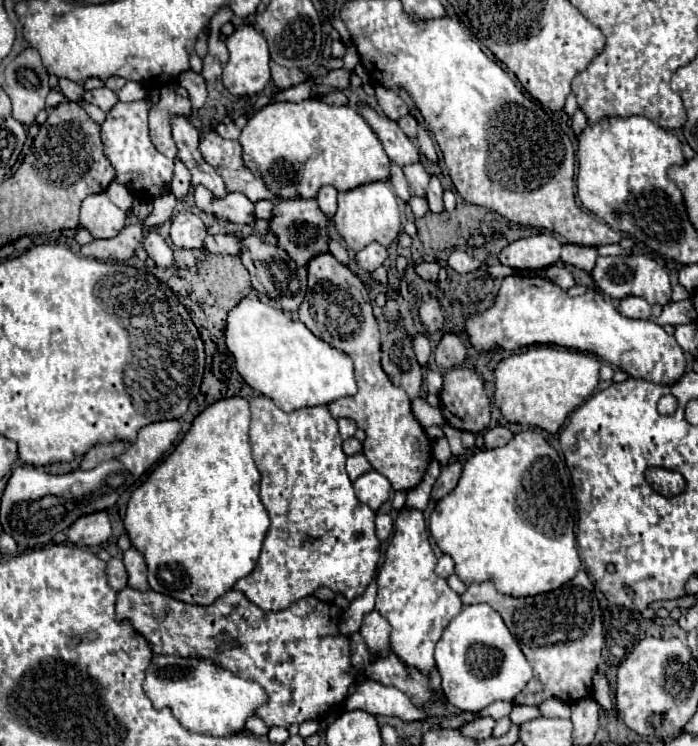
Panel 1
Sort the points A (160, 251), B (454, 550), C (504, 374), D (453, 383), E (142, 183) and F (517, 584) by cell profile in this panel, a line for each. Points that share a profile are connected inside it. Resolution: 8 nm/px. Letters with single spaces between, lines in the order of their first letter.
A
B F
C
D
E

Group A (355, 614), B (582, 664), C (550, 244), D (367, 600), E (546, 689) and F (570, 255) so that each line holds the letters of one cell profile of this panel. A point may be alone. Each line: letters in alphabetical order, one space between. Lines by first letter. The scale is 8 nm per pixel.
A D
B E
C
F

